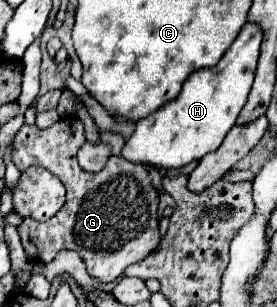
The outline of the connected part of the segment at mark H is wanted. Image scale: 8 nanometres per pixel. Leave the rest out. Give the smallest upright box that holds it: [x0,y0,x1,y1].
[121,24,261,170]

